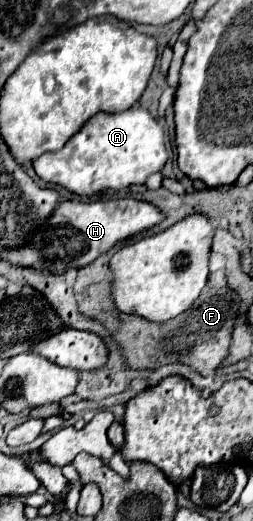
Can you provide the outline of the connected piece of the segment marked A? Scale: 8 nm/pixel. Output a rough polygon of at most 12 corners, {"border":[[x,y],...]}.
{"border":[[144,108],[92,116],[38,178],[78,196],[144,184],[168,160]]}

